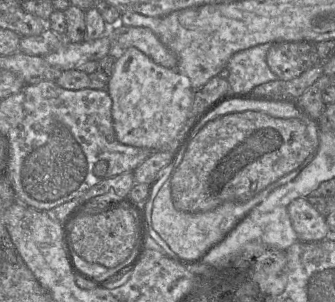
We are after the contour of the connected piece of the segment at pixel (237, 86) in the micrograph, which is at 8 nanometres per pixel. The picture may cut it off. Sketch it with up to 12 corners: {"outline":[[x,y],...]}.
{"outline":[[272,43],[232,55],[231,92],[279,79],[266,61]]}

